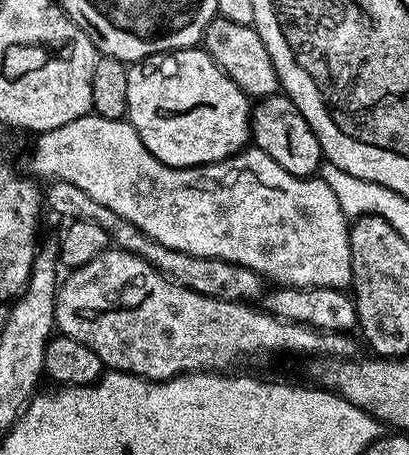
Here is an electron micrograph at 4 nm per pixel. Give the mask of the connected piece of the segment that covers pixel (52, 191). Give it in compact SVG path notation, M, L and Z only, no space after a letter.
M57 180L49 183L46 188L46 204L53 208L60 216L65 216L65 221L89 220L98 222L107 230L111 243L115 247L124 249L140 256L146 262L150 262L176 284L184 288L194 290L198 294L206 294L223 300L238 300L252 302L265 291L266 281L254 270L246 270L246 266L238 266L234 262L222 262L218 258L198 258L190 254L182 254L178 250L170 250L158 242L154 242L145 232L138 230L134 225L126 223L114 210L102 206L102 202L94 202L86 194L86 190L78 190L69 180Z

